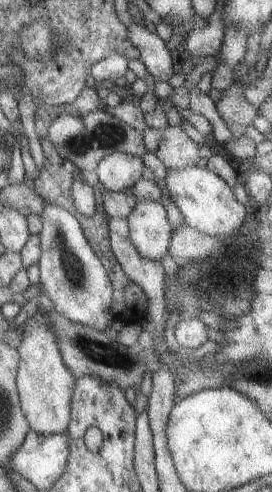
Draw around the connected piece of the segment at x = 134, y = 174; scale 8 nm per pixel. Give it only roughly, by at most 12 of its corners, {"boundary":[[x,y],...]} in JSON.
{"boundary":[[111,154],[95,170],[110,192],[132,189],[146,169],[142,158]]}

